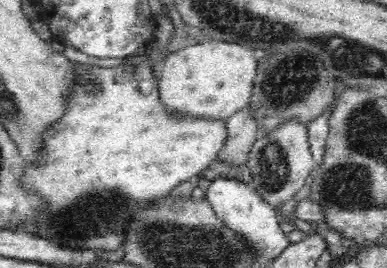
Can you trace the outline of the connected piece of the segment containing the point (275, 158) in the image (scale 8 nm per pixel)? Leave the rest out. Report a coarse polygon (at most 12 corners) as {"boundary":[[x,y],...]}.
{"boundary":[[294,119],[258,138],[247,183],[272,208],[304,189],[315,166]]}

